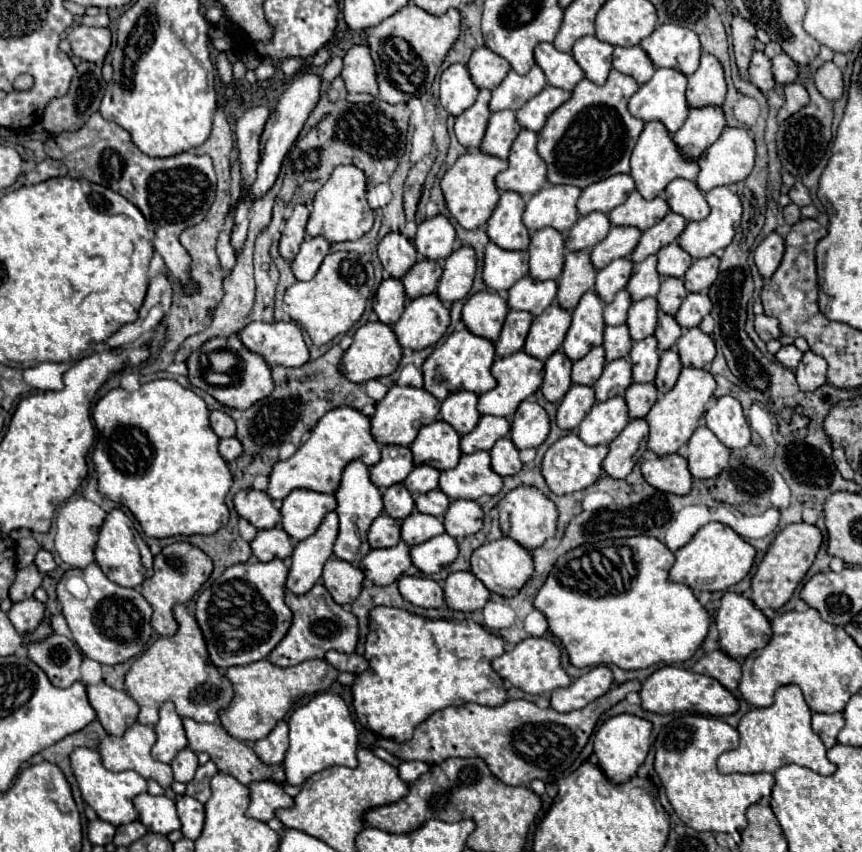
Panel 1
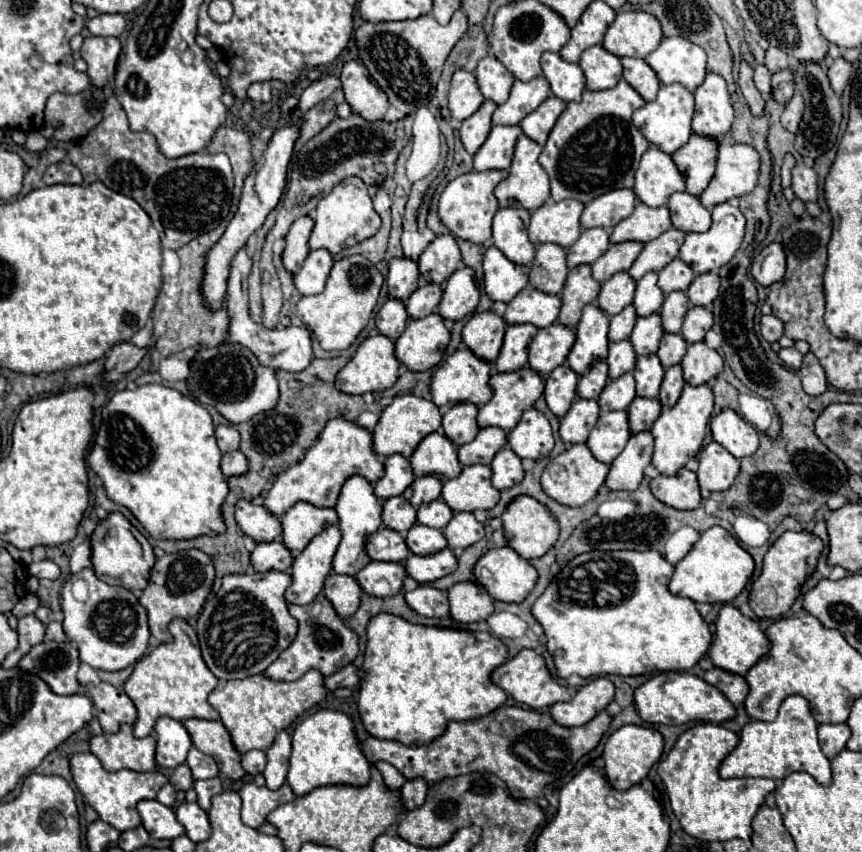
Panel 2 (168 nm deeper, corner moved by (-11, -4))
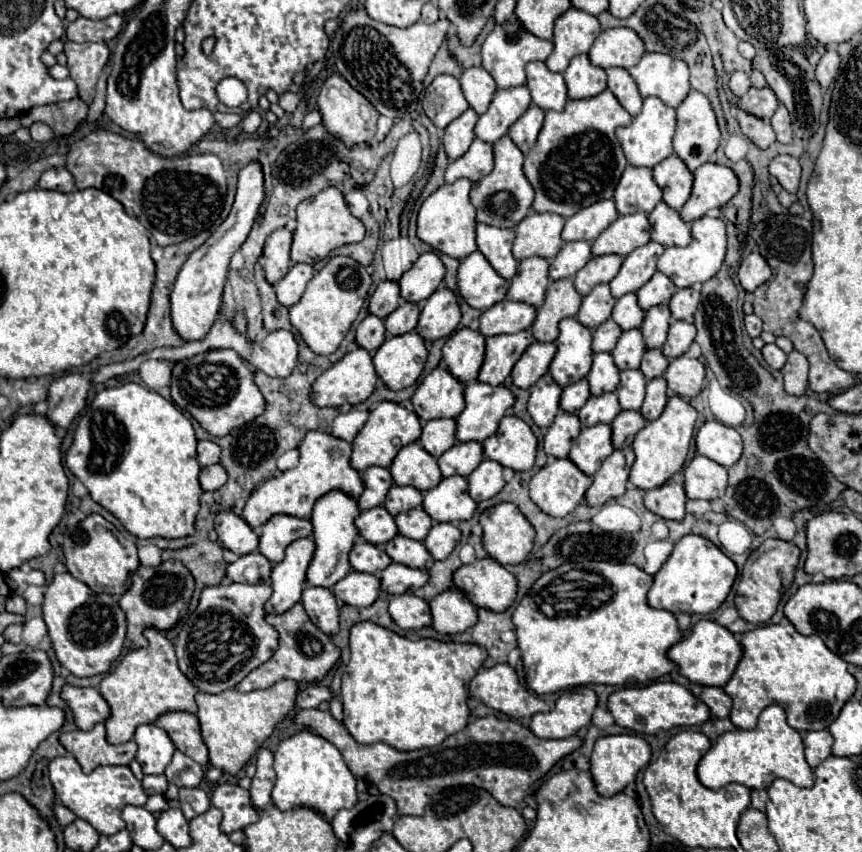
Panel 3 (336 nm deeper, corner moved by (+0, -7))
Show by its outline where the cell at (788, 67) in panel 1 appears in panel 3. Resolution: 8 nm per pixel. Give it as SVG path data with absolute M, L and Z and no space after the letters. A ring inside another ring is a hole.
M765 86L765 88L749 88L747 94L743 94L739 98L739 106L741 108L747 108L749 112L753 112L755 116L759 118L771 118L773 112L777 110L779 106L779 100L775 96L775 92Z

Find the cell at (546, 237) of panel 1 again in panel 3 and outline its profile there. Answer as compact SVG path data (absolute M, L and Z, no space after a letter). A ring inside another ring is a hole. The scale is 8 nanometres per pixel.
M531 256L519 262L517 274L511 280L507 300L521 300L541 308L549 286L549 262L541 256Z

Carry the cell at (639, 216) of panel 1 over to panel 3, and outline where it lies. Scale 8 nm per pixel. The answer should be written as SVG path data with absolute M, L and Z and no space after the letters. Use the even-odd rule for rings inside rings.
M645 212L619 216L609 228L605 228L593 242L593 256L621 254L627 256L635 248L651 240L651 224Z

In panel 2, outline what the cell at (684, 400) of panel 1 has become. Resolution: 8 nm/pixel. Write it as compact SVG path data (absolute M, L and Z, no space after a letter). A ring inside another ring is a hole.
M686 385L678 403L670 409L662 409L660 417L652 425L652 437L654 437L654 455L652 455L652 465L662 473L662 475L676 475L678 469L686 465L690 457L694 457L704 441L706 427L712 415L714 407L714 395L708 385Z

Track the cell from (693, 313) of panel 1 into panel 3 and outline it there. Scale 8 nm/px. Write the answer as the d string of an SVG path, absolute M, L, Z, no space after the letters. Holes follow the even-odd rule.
M673 320L671 326L669 326L667 342L663 344L665 356L667 356L669 360L673 360L673 358L685 354L687 348L691 346L691 342L695 340L695 334L697 334L695 324L685 322L685 320Z

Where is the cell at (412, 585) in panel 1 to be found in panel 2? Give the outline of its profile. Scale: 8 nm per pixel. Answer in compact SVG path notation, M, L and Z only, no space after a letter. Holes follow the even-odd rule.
M418 585L416 589L408 591L406 603L422 617L446 617L450 613L446 593L432 585Z

